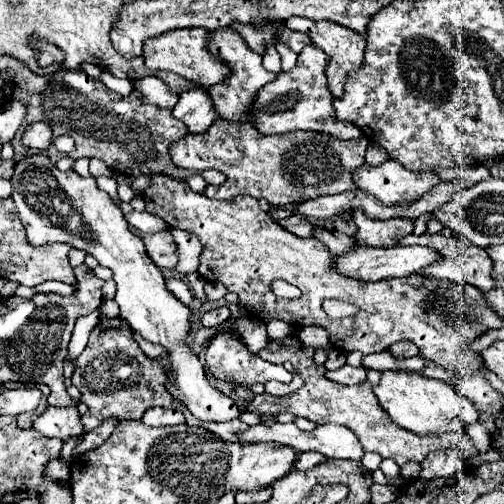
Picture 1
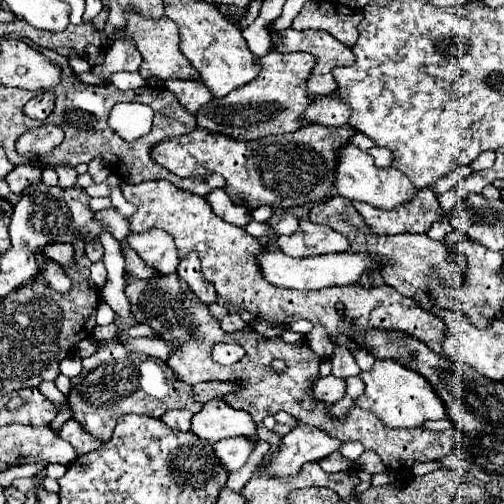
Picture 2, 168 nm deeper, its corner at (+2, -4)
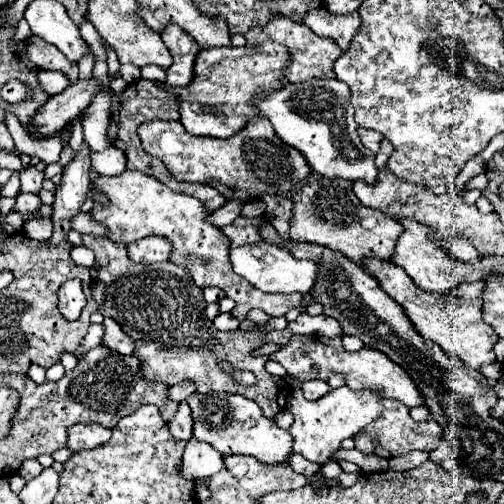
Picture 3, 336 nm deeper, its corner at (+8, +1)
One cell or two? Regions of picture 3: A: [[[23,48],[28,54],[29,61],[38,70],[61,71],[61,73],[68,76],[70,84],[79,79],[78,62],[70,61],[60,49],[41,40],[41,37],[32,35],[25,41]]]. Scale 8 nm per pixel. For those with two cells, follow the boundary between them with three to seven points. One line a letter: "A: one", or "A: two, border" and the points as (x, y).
A: one

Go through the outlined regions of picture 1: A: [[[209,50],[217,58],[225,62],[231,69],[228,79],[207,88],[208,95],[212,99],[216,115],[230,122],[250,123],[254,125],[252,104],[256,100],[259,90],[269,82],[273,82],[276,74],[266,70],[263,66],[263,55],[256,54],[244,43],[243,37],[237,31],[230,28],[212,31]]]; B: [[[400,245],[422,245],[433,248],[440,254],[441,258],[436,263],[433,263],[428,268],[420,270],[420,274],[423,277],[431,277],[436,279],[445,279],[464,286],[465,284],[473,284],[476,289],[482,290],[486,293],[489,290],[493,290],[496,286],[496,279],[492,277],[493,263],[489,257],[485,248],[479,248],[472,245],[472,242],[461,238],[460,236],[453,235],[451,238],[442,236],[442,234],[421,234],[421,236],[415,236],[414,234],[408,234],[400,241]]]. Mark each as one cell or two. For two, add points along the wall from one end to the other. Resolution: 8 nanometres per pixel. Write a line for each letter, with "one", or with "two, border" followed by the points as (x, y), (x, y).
A: one
B: one

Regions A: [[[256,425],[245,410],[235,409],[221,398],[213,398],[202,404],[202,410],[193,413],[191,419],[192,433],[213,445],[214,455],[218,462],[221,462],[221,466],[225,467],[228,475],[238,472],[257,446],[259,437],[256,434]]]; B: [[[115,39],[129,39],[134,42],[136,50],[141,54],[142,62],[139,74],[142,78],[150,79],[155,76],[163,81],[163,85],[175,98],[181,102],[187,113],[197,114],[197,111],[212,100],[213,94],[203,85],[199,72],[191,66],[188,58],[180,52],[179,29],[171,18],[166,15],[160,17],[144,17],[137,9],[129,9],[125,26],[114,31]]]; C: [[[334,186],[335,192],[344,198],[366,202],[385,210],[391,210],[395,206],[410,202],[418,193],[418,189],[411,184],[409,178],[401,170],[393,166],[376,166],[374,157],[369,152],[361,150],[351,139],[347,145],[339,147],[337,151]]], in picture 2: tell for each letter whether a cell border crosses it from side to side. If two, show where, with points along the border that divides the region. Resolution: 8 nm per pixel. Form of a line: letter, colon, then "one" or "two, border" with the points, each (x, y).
A: two, border (256, 441), (247, 437), (234, 436), (225, 437), (211, 443)
B: two, border (198, 77), (189, 79), (169, 78), (163, 81)
C: one

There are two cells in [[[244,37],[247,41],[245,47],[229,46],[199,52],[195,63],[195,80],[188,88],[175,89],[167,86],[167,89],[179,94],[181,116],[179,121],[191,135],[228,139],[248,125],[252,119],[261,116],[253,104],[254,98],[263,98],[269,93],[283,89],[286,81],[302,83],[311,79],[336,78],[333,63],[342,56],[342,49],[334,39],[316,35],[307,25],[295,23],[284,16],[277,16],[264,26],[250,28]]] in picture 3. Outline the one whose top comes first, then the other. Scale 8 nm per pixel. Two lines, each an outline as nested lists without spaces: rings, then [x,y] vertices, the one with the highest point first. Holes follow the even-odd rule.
[[[277,16],[264,26],[250,28],[244,34],[246,46],[254,47],[265,41],[273,41],[285,45],[291,56],[288,70],[285,71],[285,80],[289,83],[302,83],[311,79],[336,78],[333,63],[342,56],[343,52],[334,39],[316,35],[310,27],[302,23],[295,23],[284,16]]]
[[[265,41],[254,47],[223,47],[207,49],[199,52],[195,63],[195,80],[188,88],[177,88],[167,86],[179,94],[180,98],[180,120],[186,131],[191,135],[199,137],[214,137],[228,139],[243,129],[252,119],[261,116],[259,110],[254,106],[254,98],[263,98],[267,94],[279,91],[285,87],[285,71],[291,62],[291,56],[285,45],[273,41]]]

